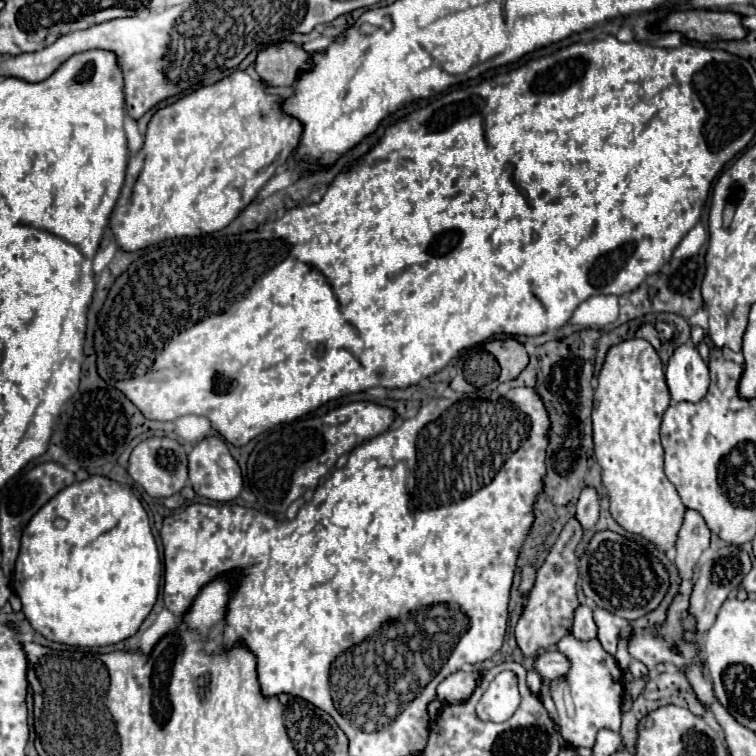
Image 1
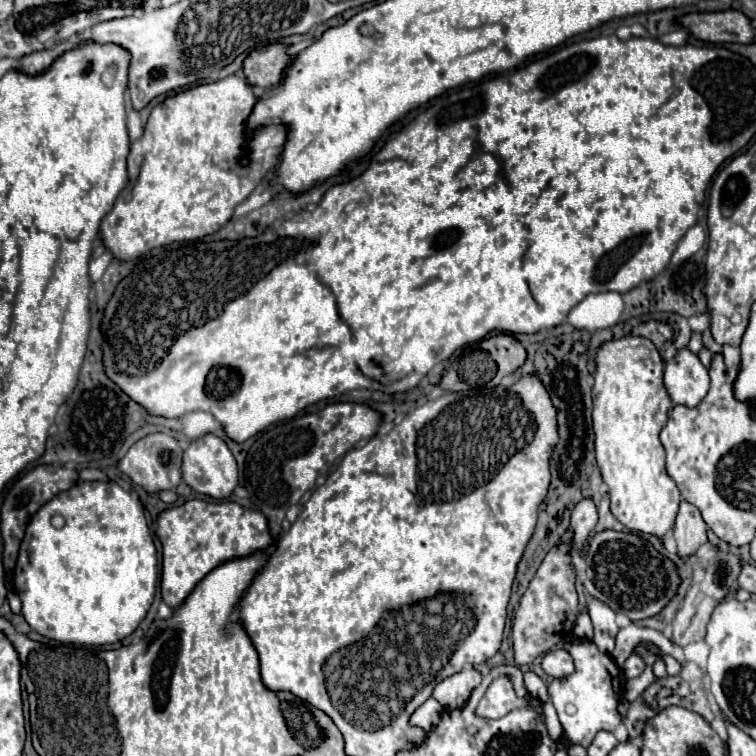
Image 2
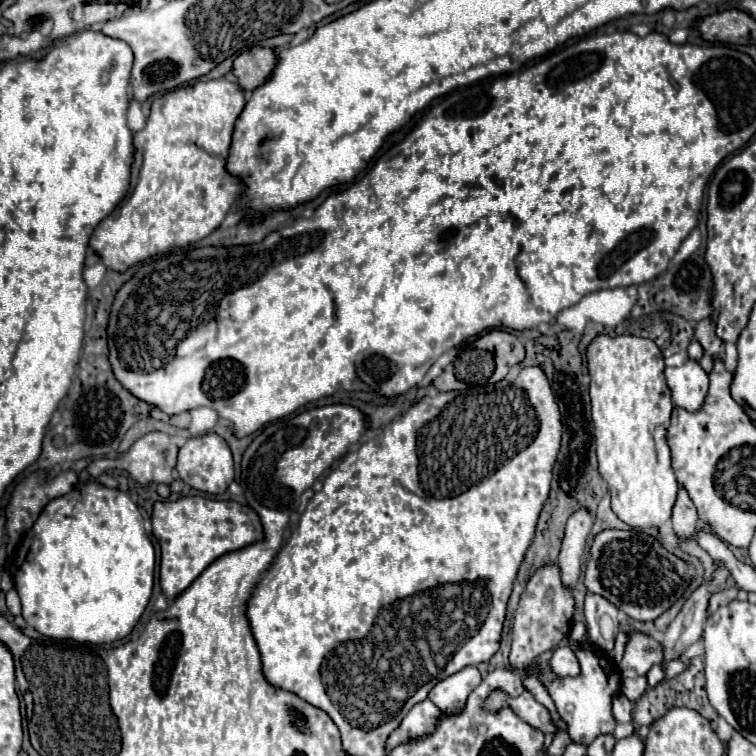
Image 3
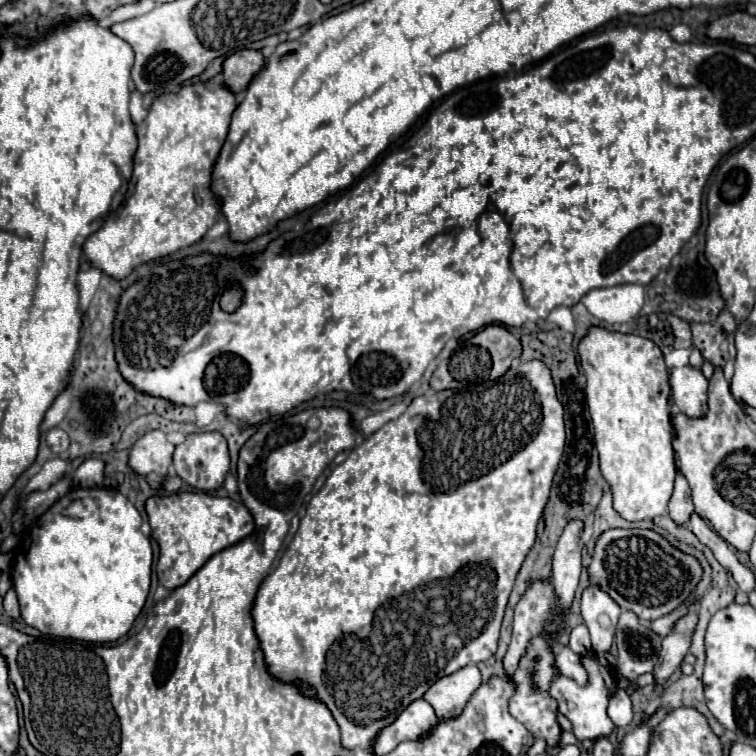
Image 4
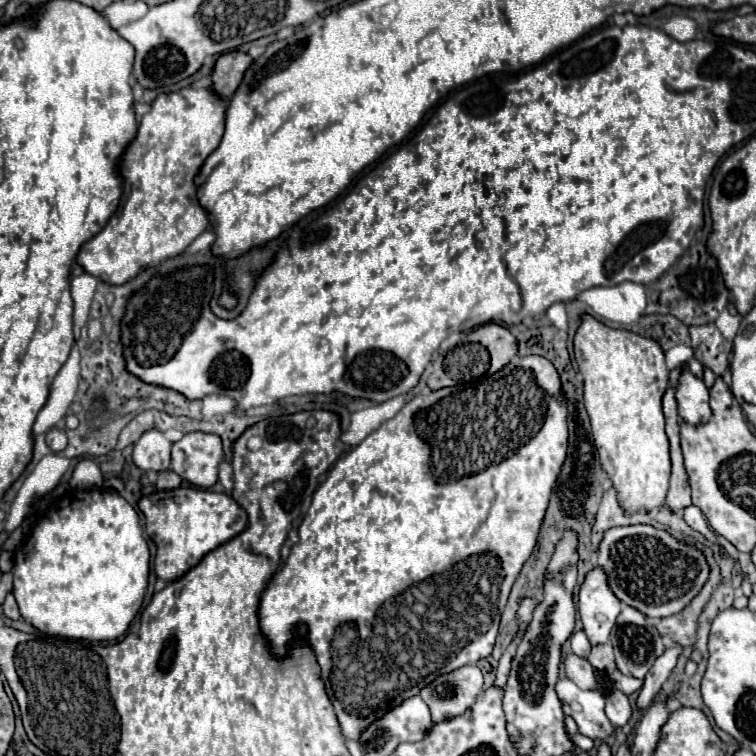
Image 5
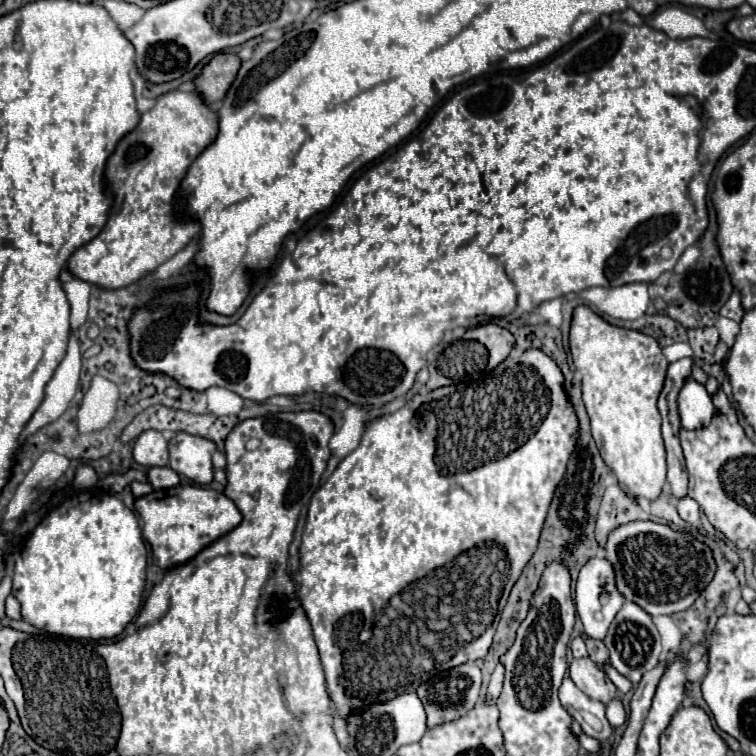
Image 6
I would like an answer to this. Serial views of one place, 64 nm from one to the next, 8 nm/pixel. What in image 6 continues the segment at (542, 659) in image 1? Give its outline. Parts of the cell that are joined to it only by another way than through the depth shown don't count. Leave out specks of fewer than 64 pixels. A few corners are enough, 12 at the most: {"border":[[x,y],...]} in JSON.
{"border":[[590,658],[572,660],[572,682],[608,704],[618,688]]}

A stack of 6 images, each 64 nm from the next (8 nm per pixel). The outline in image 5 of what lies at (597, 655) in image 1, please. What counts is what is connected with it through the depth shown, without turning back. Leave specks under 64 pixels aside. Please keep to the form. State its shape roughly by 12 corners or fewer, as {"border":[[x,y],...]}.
{"border":[[568,678],[556,692],[580,734],[604,742],[614,726],[604,692],[580,690]]}

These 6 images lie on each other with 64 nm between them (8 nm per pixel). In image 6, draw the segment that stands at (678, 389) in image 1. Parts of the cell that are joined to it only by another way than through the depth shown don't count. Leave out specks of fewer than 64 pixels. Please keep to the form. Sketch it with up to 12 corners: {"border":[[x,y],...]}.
{"border":[[690,378],[678,394],[684,430],[706,428],[714,404],[702,384]]}

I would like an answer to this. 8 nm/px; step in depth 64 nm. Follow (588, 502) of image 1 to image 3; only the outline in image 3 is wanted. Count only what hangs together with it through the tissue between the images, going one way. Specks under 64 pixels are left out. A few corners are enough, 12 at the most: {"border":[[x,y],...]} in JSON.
{"border":[[586,508],[568,518],[556,564],[572,590],[594,518]]}

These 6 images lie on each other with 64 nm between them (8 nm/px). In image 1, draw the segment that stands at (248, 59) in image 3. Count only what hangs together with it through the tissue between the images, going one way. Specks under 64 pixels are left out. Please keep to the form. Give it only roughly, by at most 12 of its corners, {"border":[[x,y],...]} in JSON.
{"border":[[294,42],[258,52],[254,68],[268,88],[292,86],[310,66]]}

